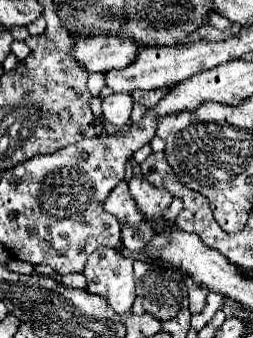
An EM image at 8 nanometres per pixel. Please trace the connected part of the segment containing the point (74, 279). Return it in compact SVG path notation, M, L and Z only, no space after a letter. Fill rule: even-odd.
M65 274L65 276L55 278L55 280L69 286L69 288L85 288L85 276L83 274Z

